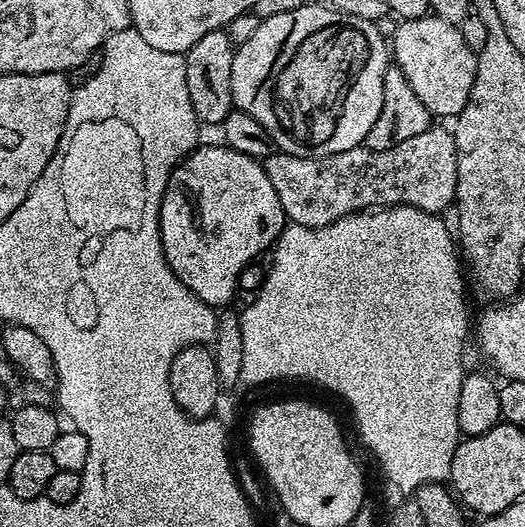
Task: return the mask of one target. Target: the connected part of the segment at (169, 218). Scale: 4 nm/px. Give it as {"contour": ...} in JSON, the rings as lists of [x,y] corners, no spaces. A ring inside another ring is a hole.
{"contour":[[[226,146],[226,168],[222,162],[210,160],[192,160],[198,158],[195,150],[180,161],[179,168],[170,174],[166,194],[160,203],[160,237],[162,250],[168,264],[177,278],[193,292],[199,300],[213,306],[228,306],[236,296],[236,283],[240,280],[240,271],[255,256],[269,251],[280,237],[286,223],[282,202],[266,178],[266,170],[261,161],[253,156],[238,154],[238,150]]]}

